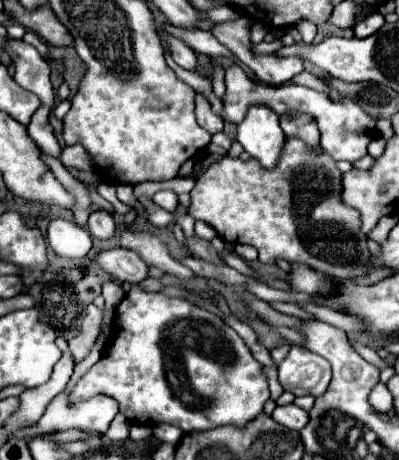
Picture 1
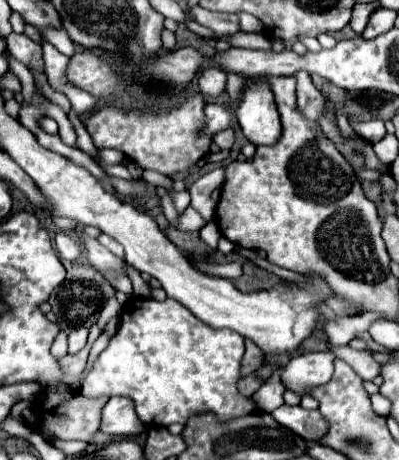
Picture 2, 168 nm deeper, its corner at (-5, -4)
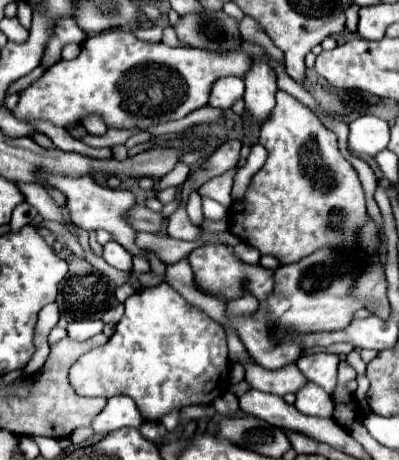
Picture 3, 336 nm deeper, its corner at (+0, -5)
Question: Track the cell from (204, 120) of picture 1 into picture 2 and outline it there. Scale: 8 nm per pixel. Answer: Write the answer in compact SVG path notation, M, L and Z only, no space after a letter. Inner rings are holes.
M231 127L213 135L213 143L217 143L221 149L231 149L233 141L235 141L235 137L233 137L233 129Z

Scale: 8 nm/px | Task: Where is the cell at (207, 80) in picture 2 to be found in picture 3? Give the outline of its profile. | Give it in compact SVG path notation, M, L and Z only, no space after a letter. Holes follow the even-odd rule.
M230 76L230 78L220 78L214 84L214 90L210 94L210 106L230 110L234 102L244 98L244 78Z

